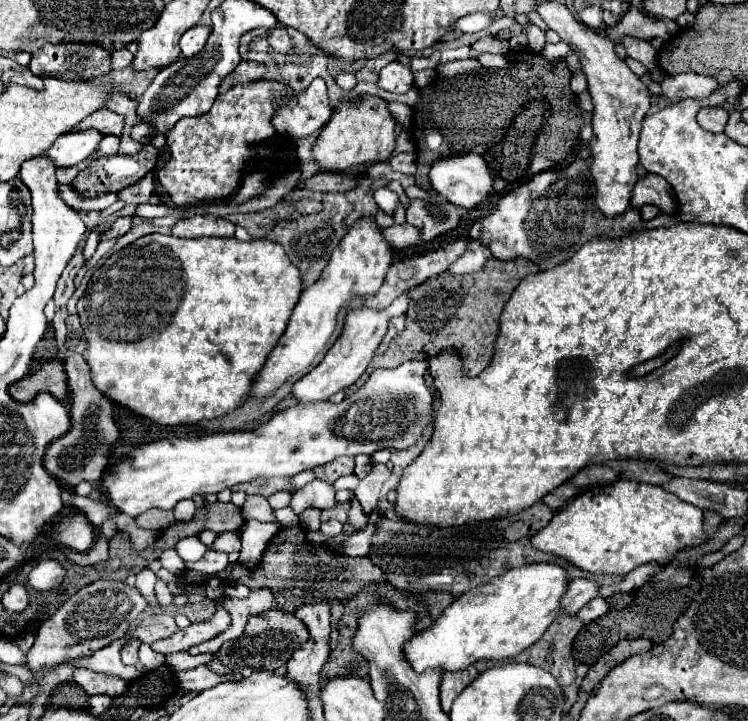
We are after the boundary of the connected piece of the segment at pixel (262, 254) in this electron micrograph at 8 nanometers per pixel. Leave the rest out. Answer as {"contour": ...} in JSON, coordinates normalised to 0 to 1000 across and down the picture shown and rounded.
{"contour":[[[203,323],[193,326],[176,340],[166,343],[163,348],[147,354],[147,359],[126,376],[115,406],[104,417],[104,437],[110,442],[112,467],[118,476],[118,484],[112,490],[112,501],[120,506],[120,523],[126,537],[142,548],[147,556],[160,559],[163,564],[174,567],[176,573],[201,581],[211,589],[259,589],[273,581],[289,581],[307,570],[313,570],[329,551],[337,537],[340,520],[350,512],[356,503],[361,487],[369,481],[372,470],[377,467],[382,448],[388,442],[388,434],[393,429],[393,420],[398,417],[404,404],[401,393],[401,376],[396,368],[388,365],[380,345],[372,337],[364,337],[358,331],[348,334],[318,334],[318,331],[299,331],[299,329],[267,329],[267,331],[241,331],[233,326],[217,326]]]}

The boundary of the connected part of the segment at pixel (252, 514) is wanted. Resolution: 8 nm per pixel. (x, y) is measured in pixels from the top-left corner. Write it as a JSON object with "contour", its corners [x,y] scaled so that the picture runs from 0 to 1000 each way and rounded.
{"contour":[[[332,687],[326,703],[321,706],[326,720],[348,720],[348,723],[364,723],[369,725],[364,706],[358,700],[358,695],[350,687]]]}

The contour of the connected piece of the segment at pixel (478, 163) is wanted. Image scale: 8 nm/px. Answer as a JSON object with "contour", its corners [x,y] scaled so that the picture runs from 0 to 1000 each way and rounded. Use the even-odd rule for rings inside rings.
{"contour":[[[626,212],[626,215],[612,215],[612,218],[599,218],[599,221],[583,223],[575,234],[575,251],[578,251],[580,265],[586,265],[591,273],[596,273],[604,284],[610,284],[615,290],[634,290],[658,268],[660,243],[655,240],[650,223],[642,215]]]}

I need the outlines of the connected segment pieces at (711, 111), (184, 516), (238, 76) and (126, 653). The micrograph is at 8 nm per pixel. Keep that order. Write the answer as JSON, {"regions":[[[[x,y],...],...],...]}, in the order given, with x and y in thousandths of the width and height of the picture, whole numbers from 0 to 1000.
{"regions":[[[[939,148],[933,154],[933,171],[949,184],[965,184],[973,168],[973,154],[965,148]]],[[[246,692],[233,703],[233,717],[235,723],[254,723],[262,712],[262,700],[257,692]]],[[[324,85],[313,101],[310,101],[310,115],[305,115],[307,121],[310,118],[318,118],[318,115],[326,115],[326,112],[340,112],[340,110],[348,110],[353,101],[353,90],[348,87],[334,87],[334,85]]],[[[174,886],[171,889],[171,895],[163,900],[163,920],[166,922],[182,922],[182,917],[184,917],[184,897],[187,897],[184,886]]]]}

